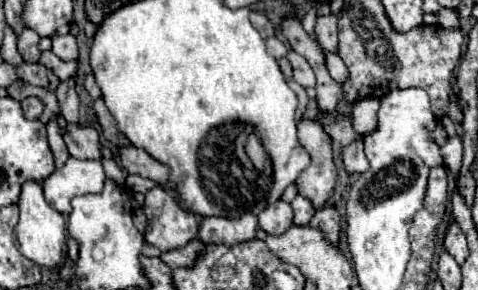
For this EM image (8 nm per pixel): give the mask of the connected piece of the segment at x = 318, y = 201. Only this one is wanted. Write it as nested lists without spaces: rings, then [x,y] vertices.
[[[306,122],[298,124],[298,142],[312,158],[308,170],[304,170],[296,180],[298,194],[308,198],[314,208],[322,208],[332,198],[338,180],[332,156],[332,140],[320,124]]]

